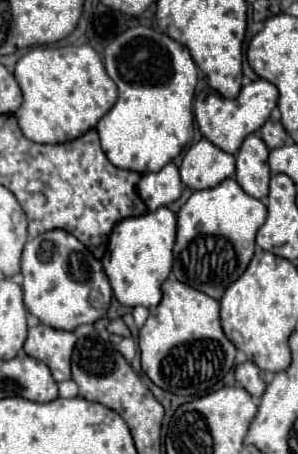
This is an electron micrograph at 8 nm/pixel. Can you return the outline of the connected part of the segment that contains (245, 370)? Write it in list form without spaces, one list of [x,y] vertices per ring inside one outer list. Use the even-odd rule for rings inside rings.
[[[247,360],[245,364],[239,364],[235,368],[235,380],[251,394],[251,396],[261,396],[265,390],[265,382],[261,378],[261,370]]]

